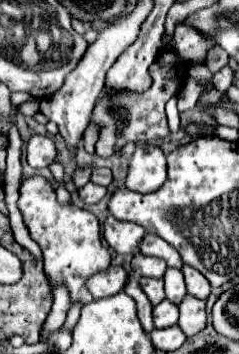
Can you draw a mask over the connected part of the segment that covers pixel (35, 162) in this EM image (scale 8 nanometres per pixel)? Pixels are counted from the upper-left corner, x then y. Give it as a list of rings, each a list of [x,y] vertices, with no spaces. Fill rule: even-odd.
[[[32,135],[26,143],[26,161],[34,169],[50,167],[56,159],[56,147],[52,137],[46,135]]]

